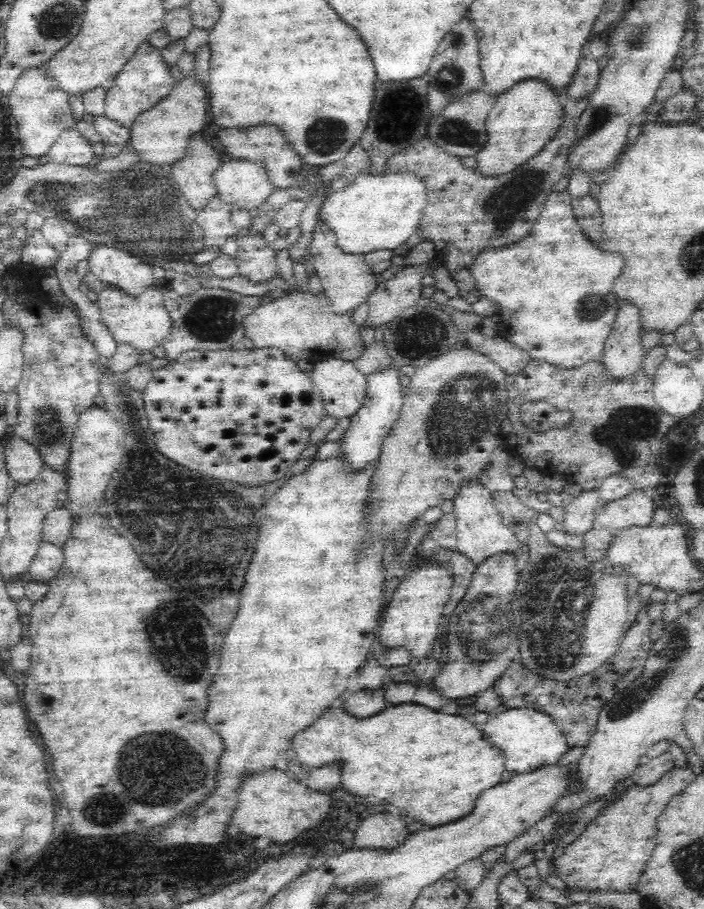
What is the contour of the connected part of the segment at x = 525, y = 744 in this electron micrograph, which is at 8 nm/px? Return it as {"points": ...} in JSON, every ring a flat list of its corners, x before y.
{"points":[[508,709,494,718,490,717,484,724,482,738,490,746,496,746,504,752,506,772,515,776,557,764,560,757,570,749,555,722,535,709]]}

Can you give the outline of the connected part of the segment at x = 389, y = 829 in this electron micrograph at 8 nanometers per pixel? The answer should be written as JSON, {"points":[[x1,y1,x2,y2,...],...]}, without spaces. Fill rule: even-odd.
{"points":[[376,814,356,828,354,844,358,849,392,850,402,846,408,835,398,816]]}

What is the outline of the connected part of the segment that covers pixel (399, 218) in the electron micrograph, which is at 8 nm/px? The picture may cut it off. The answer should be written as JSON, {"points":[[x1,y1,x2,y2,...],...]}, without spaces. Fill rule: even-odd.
{"points":[[365,171,348,186,333,191,322,201,315,226,331,230,337,246,346,254,364,255,373,250,394,250,417,232,421,212,427,203,422,181,413,174,372,175]]}

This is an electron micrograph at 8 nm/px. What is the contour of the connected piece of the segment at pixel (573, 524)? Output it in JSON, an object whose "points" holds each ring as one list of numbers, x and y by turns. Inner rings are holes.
{"points":[[596,490,583,491,564,507,563,522,559,527,565,536,583,536,593,526,596,508,600,505]]}

